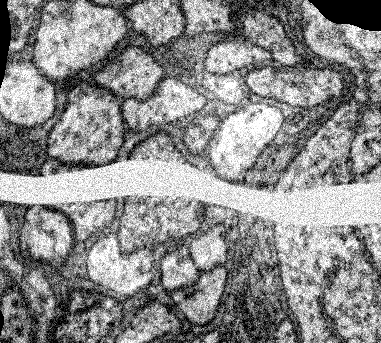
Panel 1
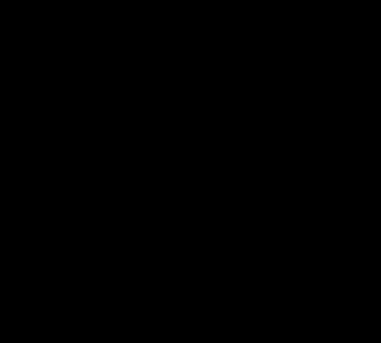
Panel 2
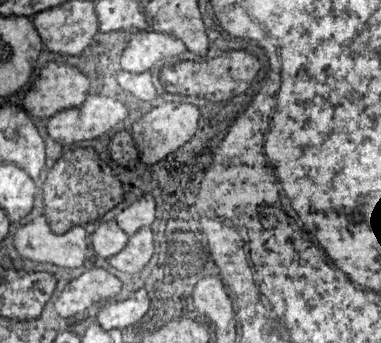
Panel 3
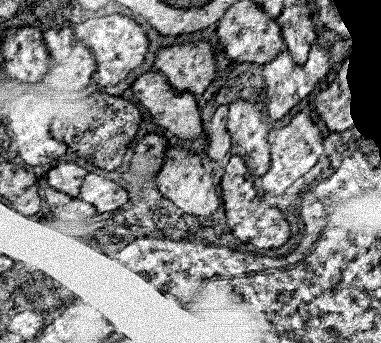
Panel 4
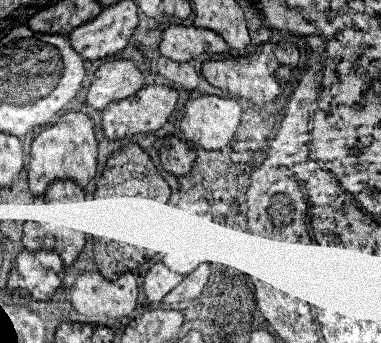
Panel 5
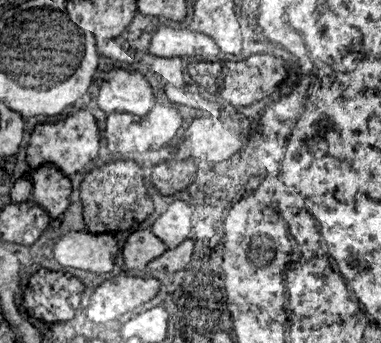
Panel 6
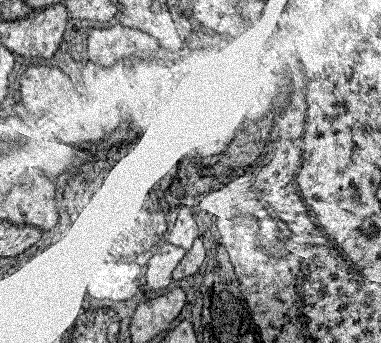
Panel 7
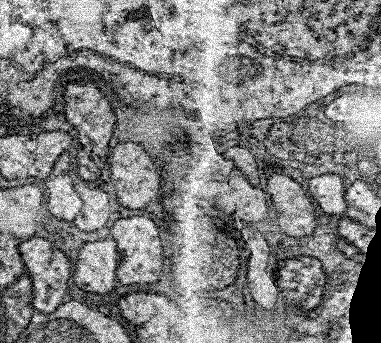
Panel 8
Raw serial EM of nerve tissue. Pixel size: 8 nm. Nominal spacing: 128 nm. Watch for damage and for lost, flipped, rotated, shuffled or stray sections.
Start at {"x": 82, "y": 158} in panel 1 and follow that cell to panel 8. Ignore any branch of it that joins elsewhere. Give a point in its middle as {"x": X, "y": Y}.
{"x": 157, "y": 318}

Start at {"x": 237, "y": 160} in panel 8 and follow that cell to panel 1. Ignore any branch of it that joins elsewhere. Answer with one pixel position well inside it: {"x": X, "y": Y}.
{"x": 201, "y": 304}

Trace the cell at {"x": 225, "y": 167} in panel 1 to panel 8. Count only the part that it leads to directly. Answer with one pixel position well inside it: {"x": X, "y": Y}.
{"x": 135, "y": 175}

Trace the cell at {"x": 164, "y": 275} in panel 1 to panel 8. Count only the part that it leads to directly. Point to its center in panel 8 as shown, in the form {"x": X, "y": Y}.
{"x": 247, "y": 202}

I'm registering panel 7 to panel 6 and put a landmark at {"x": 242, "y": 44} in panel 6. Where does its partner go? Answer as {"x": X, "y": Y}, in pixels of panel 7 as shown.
{"x": 177, "y": 39}

